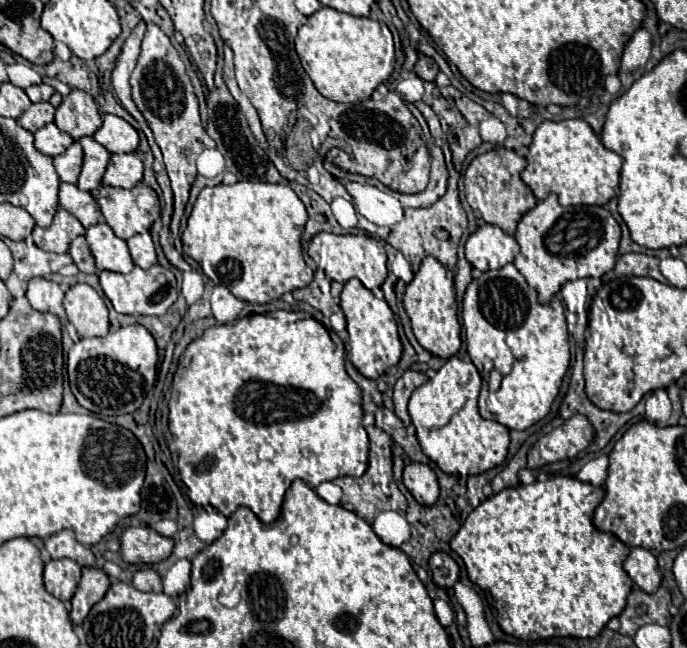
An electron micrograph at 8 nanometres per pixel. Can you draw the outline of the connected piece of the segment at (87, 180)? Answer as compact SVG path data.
M80 138L78 140L84 148L84 164L82 164L82 174L78 178L78 188L92 192L94 188L100 186L102 174L106 172L106 164L110 160L110 152L102 148L94 138Z

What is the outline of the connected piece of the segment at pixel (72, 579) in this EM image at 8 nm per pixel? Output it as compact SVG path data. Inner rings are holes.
M68 558L50 560L44 566L46 590L62 602L68 602L74 596L78 582L80 582L80 566L74 560Z

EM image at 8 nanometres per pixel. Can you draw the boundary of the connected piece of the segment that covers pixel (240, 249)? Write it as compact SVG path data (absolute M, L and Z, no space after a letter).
M244 180L226 186L218 184L204 188L188 218L188 226L182 234L184 254L196 260L204 274L220 286L226 286L234 296L252 304L266 304L280 298L286 292L304 288L312 282L312 270L302 258L300 238L306 224L306 208L296 192L288 184L264 184Z

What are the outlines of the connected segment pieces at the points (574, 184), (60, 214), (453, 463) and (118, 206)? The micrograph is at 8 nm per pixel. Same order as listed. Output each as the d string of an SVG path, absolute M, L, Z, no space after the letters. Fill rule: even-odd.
M580 118L560 122L544 120L534 132L526 160L528 164L522 170L522 180L532 188L534 196L544 200L550 192L556 192L562 206L604 206L616 194L620 182L622 158L616 152L606 150L594 130Z
M58 208L54 222L50 228L40 228L36 226L32 236L38 248L48 250L48 252L68 252L68 246L74 238L82 236L86 230L84 226L78 222L78 218L74 218L70 212L66 212L64 208Z
M452 356L428 382L418 386L410 398L408 412L416 426L422 452L448 474L482 474L502 464L508 454L508 428L496 420L484 420L478 412L480 386L482 378L476 366Z
M102 186L98 192L98 206L104 214L106 224L114 230L114 234L122 240L132 238L134 234L148 232L152 222L160 216L154 208L150 212L142 210L136 202L136 194L124 188Z

